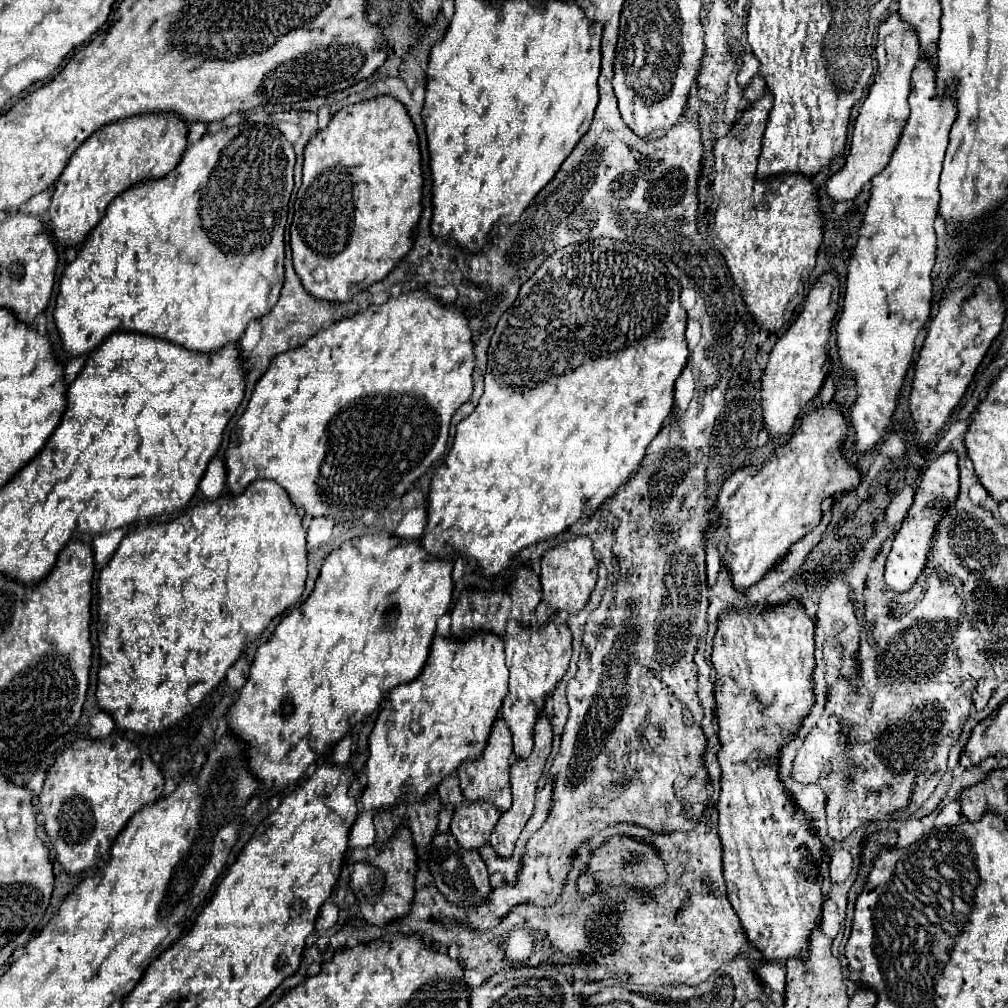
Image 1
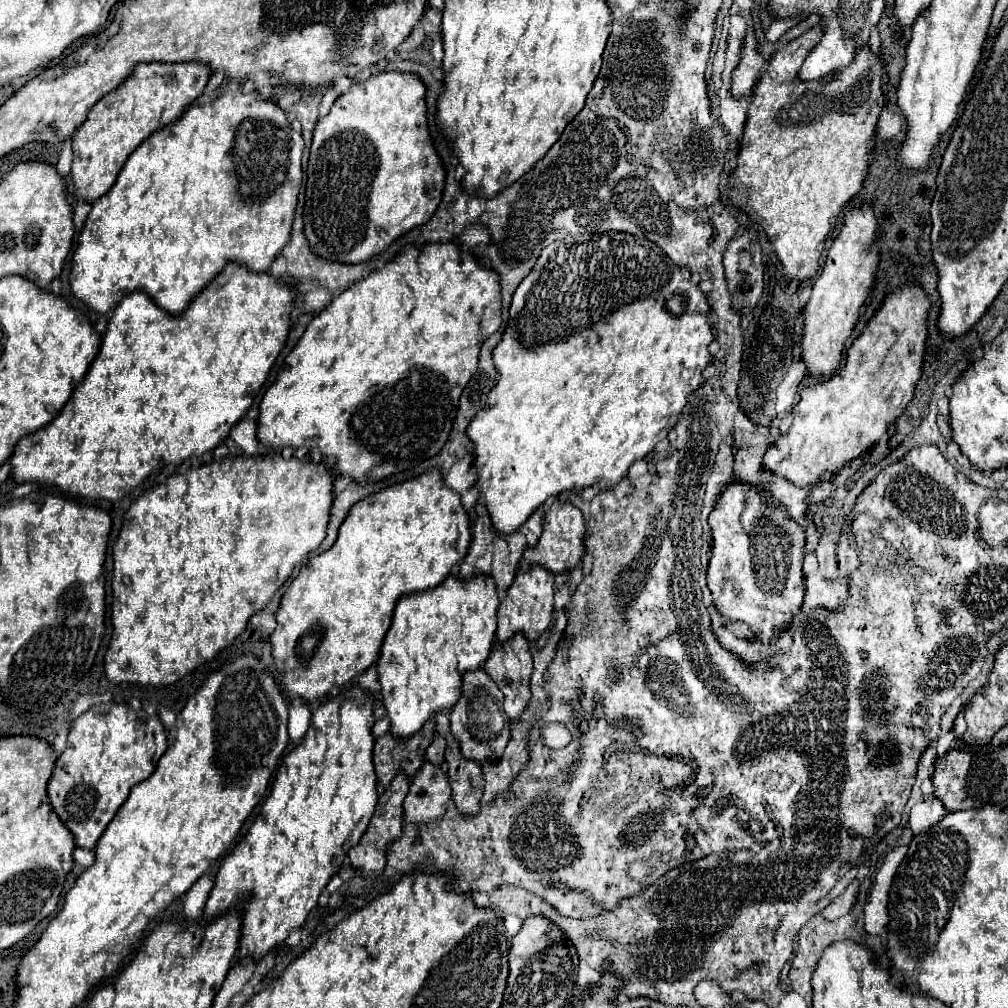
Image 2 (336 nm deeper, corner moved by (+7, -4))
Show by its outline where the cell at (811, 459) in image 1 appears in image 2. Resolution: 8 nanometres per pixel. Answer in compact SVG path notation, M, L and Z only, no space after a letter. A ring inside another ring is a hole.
M906 282L896 292L892 292L882 308L872 316L862 334L848 348L846 364L838 370L830 380L824 380L814 386L806 386L802 390L802 400L794 408L794 422L790 430L774 444L764 456L764 466L796 486L810 486L820 482L828 474L836 474L842 466L850 464L864 450L870 450L888 430L888 424L900 418L908 402L914 398L916 382L922 374L922 362L928 342L928 312L932 302L924 288L918 282Z

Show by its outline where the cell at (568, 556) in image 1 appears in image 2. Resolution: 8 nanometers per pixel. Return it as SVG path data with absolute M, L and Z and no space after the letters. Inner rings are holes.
M556 498L544 516L544 530L542 530L542 536L538 538L538 544L528 548L528 552L524 552L524 556L522 556L522 560L526 564L546 566L550 572L560 574L562 570L574 568L580 562L580 558L584 554L584 546L582 546L584 534L586 534L586 528L584 528L582 512L568 500Z

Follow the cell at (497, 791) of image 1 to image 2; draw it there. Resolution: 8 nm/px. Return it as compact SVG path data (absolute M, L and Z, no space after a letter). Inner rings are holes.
M482 668L464 672L462 694L460 694L460 700L452 706L450 724L452 724L452 734L460 742L460 748L466 758L476 762L486 762L486 760L498 758L504 752L510 740L510 724L508 724L508 716L502 712L504 710L502 700L504 696L500 688Z

